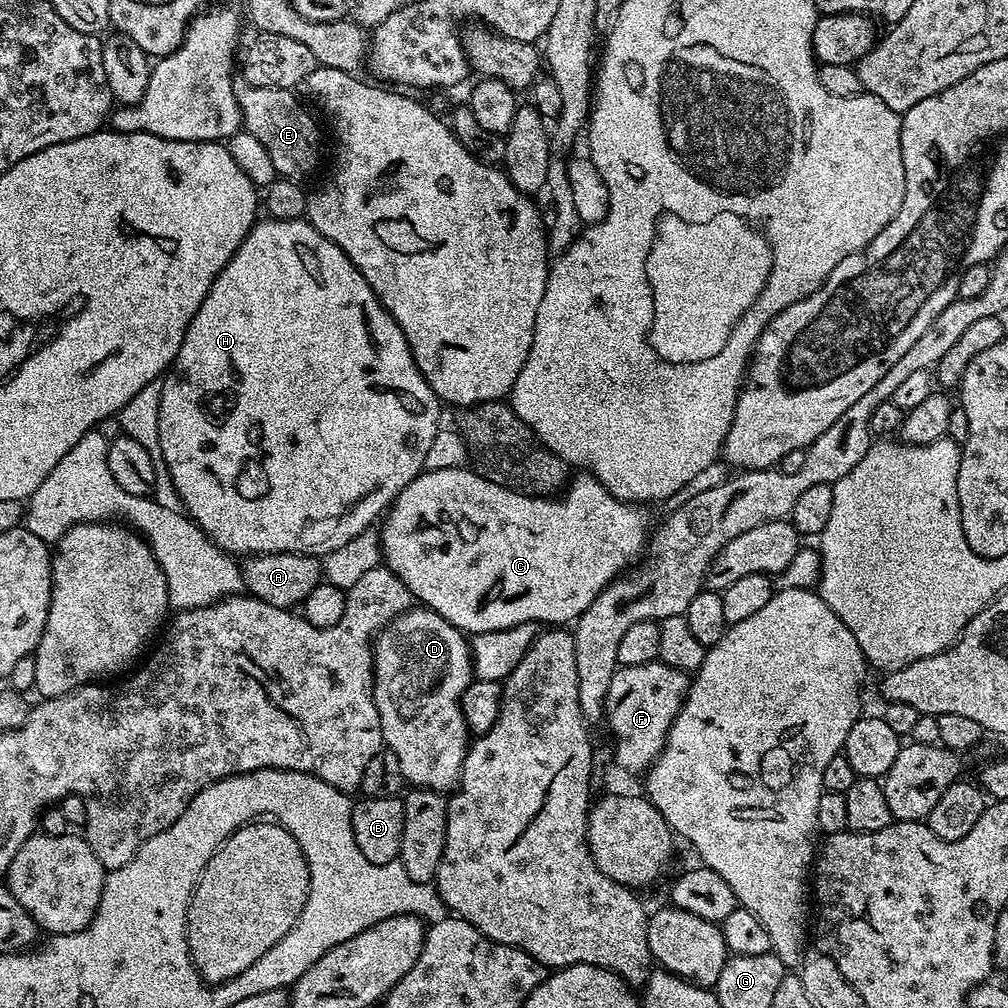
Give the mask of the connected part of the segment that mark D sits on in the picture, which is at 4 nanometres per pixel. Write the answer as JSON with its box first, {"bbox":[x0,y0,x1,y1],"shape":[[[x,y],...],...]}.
{"bbox":[372,606,473,794],"shape":[[[413,606],[400,616],[395,616],[385,628],[381,628],[376,633],[376,639],[372,641],[372,697],[374,706],[378,710],[378,718],[382,722],[382,734],[387,751],[394,753],[398,758],[398,762],[402,766],[402,774],[409,785],[429,788],[445,794],[451,793],[459,785],[460,771],[470,743],[470,729],[460,709],[460,696],[471,686],[473,679],[472,650],[465,633],[459,632],[453,624],[446,622],[446,618],[442,618],[437,612],[431,612],[423,606]]]}

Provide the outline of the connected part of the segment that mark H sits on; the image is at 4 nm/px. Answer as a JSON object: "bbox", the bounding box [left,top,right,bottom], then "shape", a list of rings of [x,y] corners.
{"bbox":[158,218,442,558],"shape":[[[260,218],[250,230],[250,234],[246,234],[242,246],[238,246],[238,250],[230,258],[230,262],[226,262],[224,269],[214,278],[206,298],[202,298],[202,306],[198,306],[198,314],[194,314],[194,318],[190,318],[190,326],[182,338],[182,346],[162,380],[161,405],[158,408],[158,440],[161,443],[162,458],[166,470],[169,471],[170,482],[174,484],[174,490],[181,498],[183,511],[191,516],[192,521],[207,534],[208,539],[213,540],[225,552],[229,554],[237,554],[236,552],[244,552],[243,554],[300,552],[304,556],[323,558],[330,555],[338,547],[344,546],[346,542],[350,542],[350,538],[354,538],[373,527],[392,507],[392,503],[396,501],[396,495],[406,486],[410,486],[410,482],[415,476],[425,471],[426,453],[434,442],[434,434],[439,432],[442,427],[440,408],[442,409],[442,401],[436,397],[434,390],[430,390],[426,378],[422,378],[422,374],[414,362],[414,354],[406,342],[406,334],[402,334],[398,322],[394,322],[394,318],[382,306],[382,302],[374,294],[374,290],[370,290],[366,278],[362,278],[362,274],[356,269],[354,262],[350,262],[350,258],[346,258],[344,251],[322,234],[318,234],[316,227],[308,223],[307,219],[274,220]]]}

